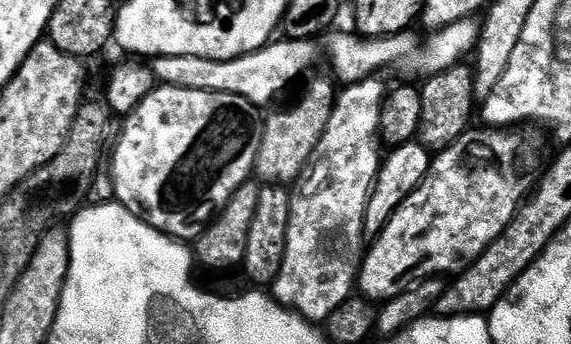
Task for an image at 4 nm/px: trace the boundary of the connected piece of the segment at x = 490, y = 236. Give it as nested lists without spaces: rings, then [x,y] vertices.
[[[504,128],[476,129],[469,129],[458,141],[443,147],[433,157],[423,184],[405,198],[373,241],[377,242],[367,247],[364,265],[360,268],[358,290],[369,302],[383,304],[391,298],[402,296],[429,278],[440,278],[444,274],[455,276],[461,270],[468,269],[512,223],[513,216],[537,185],[542,165],[540,166],[540,150],[534,139],[523,138],[516,134],[520,132],[509,132]]]

